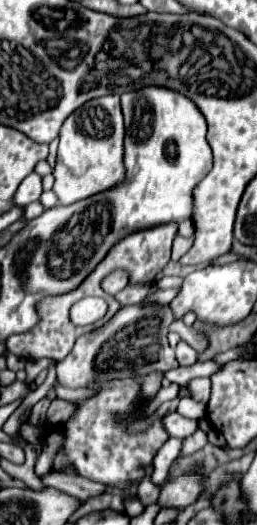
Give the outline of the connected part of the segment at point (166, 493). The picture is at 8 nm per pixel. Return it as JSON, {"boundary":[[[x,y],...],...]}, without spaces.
{"boundary":[[[201,474],[197,476],[177,476],[171,478],[159,496],[159,506],[169,506],[169,508],[179,508],[179,506],[189,506],[197,500],[199,492],[203,490],[201,486]]]}

